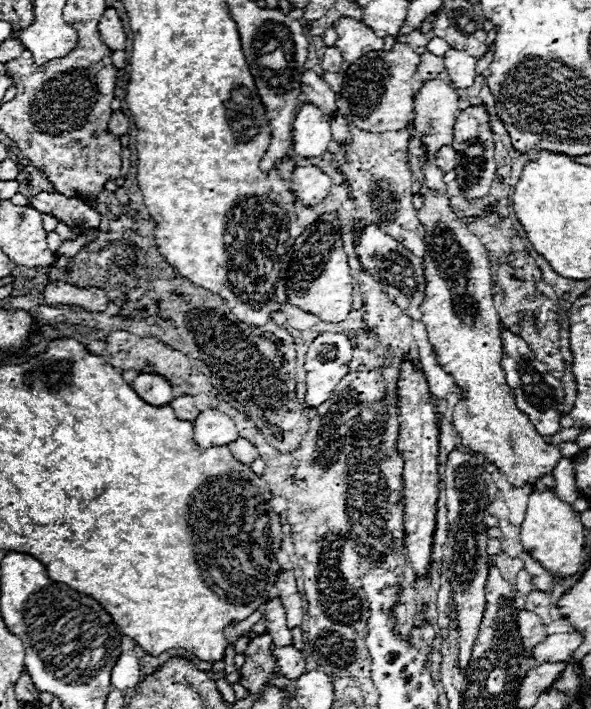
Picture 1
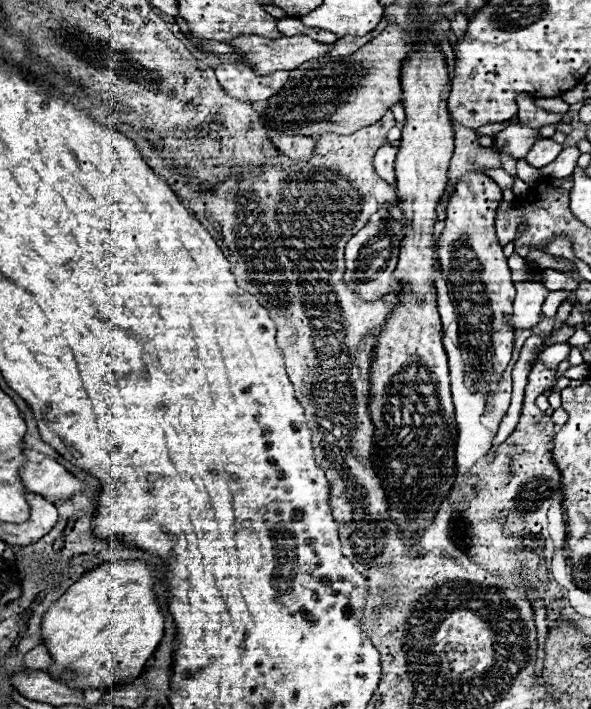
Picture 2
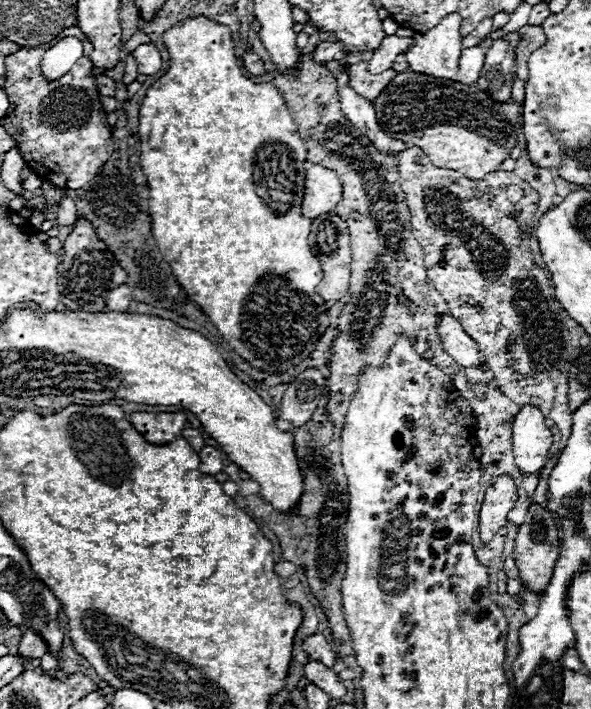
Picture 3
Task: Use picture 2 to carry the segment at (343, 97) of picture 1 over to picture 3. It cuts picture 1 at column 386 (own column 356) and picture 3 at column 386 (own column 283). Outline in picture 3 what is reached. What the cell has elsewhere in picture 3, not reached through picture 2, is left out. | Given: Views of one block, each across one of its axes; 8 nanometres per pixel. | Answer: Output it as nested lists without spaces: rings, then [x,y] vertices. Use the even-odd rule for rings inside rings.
[[[418,72],[398,74],[392,80],[392,84],[388,84],[388,88],[374,100],[374,108],[380,126],[392,138],[402,140],[410,146],[418,146],[434,166],[456,170],[472,180],[482,180],[488,172],[500,168],[500,164],[510,156],[512,148],[518,144],[518,130],[524,124],[522,104],[516,100],[496,102],[486,92],[480,92],[476,84],[466,86],[456,80],[436,80],[434,76],[424,76]]]

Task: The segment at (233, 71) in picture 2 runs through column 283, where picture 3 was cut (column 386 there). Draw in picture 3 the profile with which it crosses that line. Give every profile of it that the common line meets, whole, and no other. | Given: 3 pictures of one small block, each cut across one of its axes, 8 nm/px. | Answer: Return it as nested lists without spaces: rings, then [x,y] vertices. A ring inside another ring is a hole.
[[[358,62],[358,64],[350,66],[352,88],[368,100],[376,100],[376,96],[380,96],[380,92],[392,82],[392,76],[396,76],[394,70],[388,70],[382,74],[370,74],[368,62]]]

